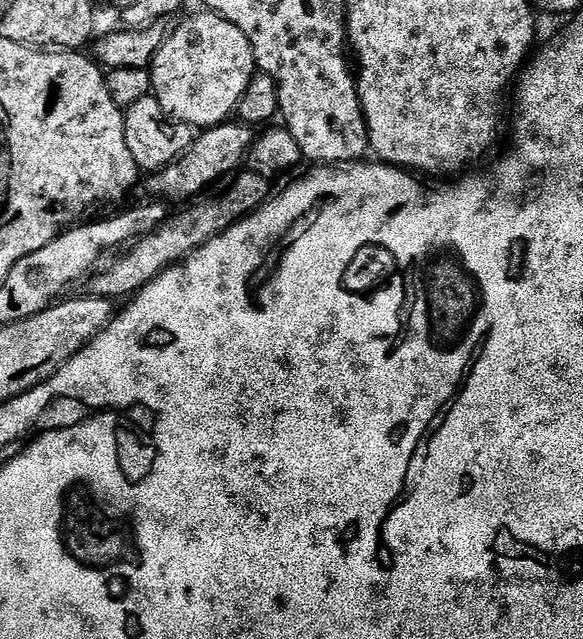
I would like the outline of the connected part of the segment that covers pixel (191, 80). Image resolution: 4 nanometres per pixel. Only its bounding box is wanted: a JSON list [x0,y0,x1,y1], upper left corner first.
[150,10,257,130]

